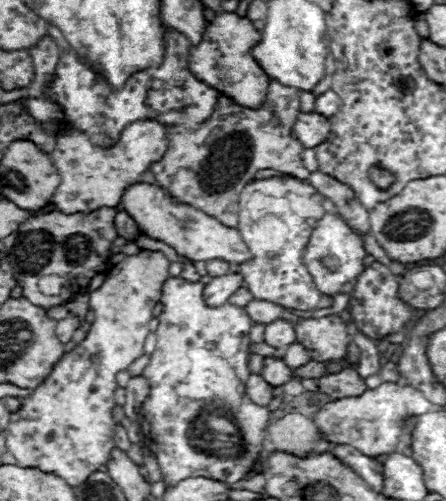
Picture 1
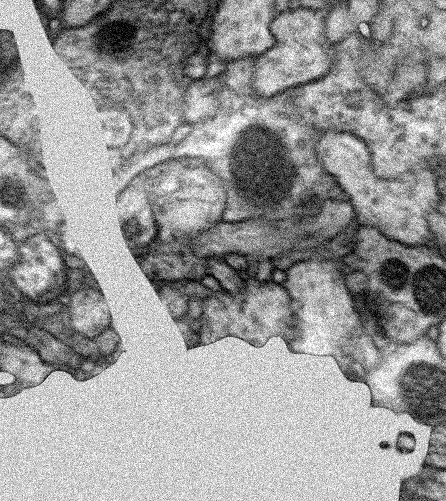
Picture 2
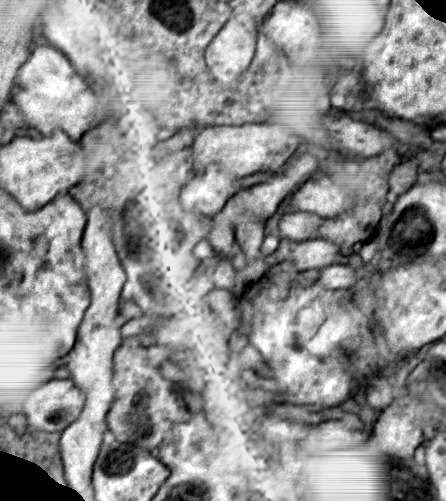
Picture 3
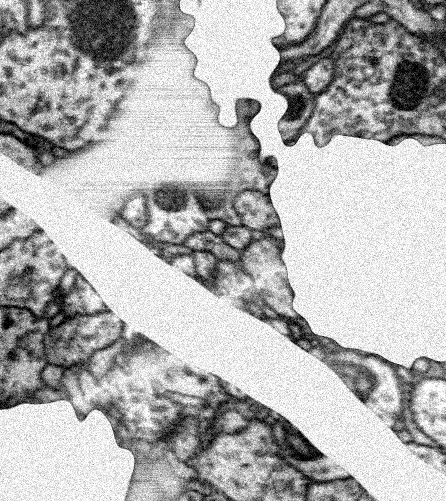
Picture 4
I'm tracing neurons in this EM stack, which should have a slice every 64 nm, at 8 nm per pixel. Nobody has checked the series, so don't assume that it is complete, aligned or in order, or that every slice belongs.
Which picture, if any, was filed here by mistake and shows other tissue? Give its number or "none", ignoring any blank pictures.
none

